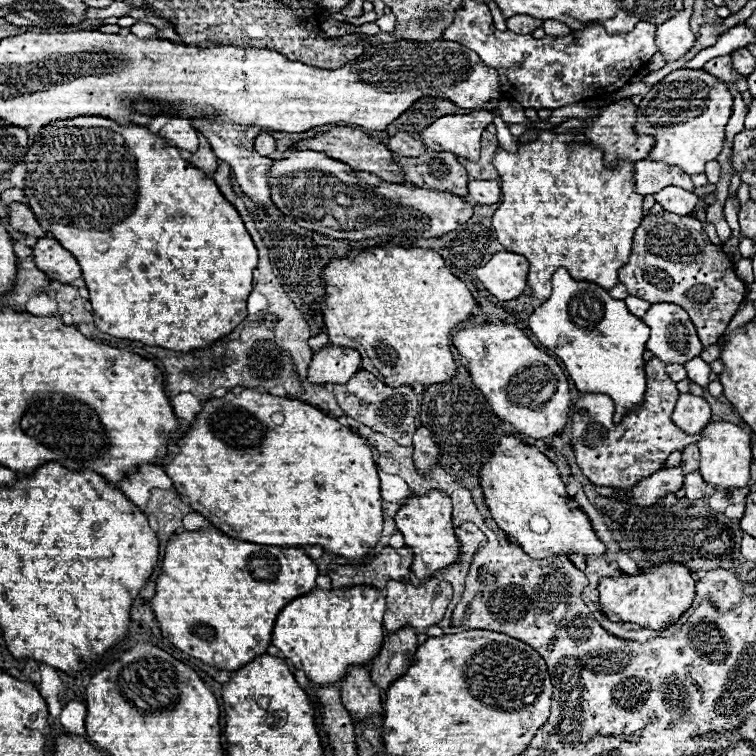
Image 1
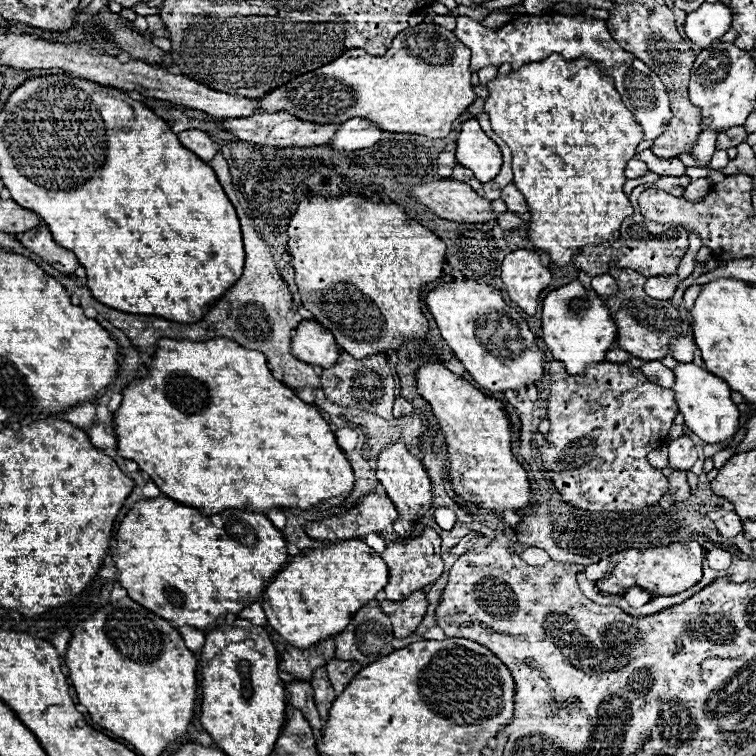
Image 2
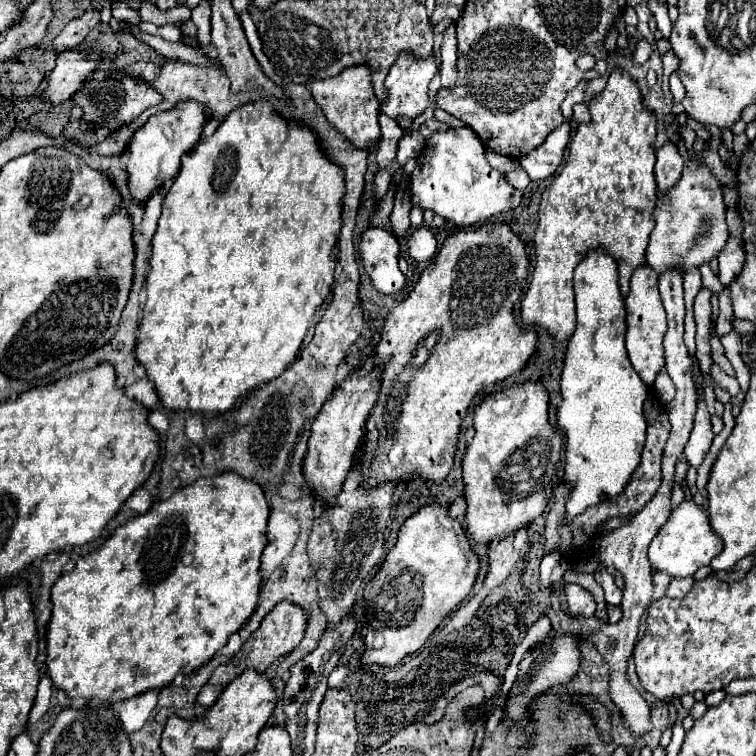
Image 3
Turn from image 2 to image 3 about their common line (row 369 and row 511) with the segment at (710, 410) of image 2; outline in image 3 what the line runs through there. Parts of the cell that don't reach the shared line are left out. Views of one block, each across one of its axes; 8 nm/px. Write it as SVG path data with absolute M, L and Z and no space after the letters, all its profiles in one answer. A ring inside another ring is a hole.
M684 500L668 518L668 522L658 530L656 538L650 542L648 560L652 570L664 572L672 578L688 578L702 566L708 566L714 556L722 552L722 542L716 538L708 524L706 512L692 500Z

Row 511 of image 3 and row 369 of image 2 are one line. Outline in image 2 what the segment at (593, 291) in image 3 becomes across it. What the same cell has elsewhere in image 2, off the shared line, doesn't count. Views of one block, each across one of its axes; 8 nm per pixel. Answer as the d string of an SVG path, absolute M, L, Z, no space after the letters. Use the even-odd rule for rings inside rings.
M580 280L552 290L542 300L542 332L544 342L552 350L554 358L564 362L570 376L582 376L588 364L600 364L606 360L606 352L616 342L616 322L610 316L604 300L594 292L586 290Z

